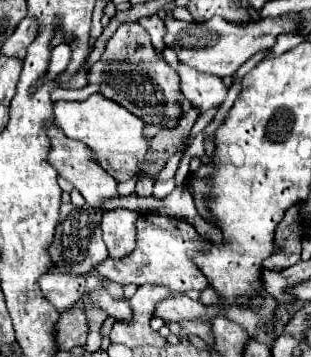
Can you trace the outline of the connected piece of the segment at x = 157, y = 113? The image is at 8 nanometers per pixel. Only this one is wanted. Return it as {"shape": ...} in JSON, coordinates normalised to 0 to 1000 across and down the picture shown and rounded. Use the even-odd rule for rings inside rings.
{"shape":[[[408,62],[376,78],[325,157],[325,174],[293,190],[286,235],[318,235],[318,258],[338,275],[370,280],[421,319],[447,325],[466,347],[531,347],[531,359],[569,359],[576,331],[588,325],[576,291],[588,280],[576,207],[543,190],[518,151],[498,146],[479,95],[441,62]]]}

